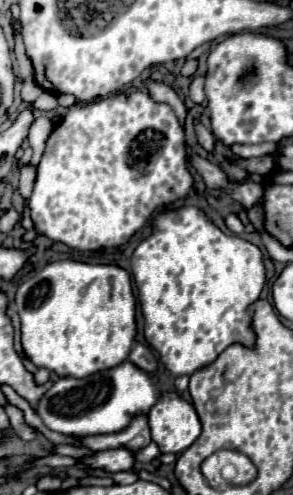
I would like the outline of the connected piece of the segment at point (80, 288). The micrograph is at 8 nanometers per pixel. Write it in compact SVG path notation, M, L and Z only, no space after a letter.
M58 260L44 266L16 290L22 320L22 348L28 358L58 376L90 376L124 362L136 336L130 274L114 264Z

